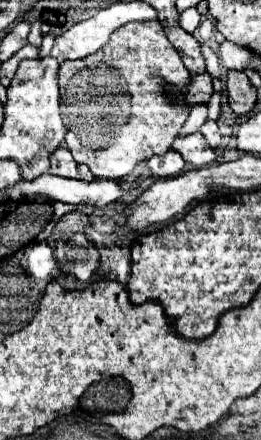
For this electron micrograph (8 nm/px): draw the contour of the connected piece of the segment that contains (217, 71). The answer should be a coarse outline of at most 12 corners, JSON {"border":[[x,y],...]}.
{"border":[[201,43],[206,71],[223,80],[222,69],[217,54]]}

